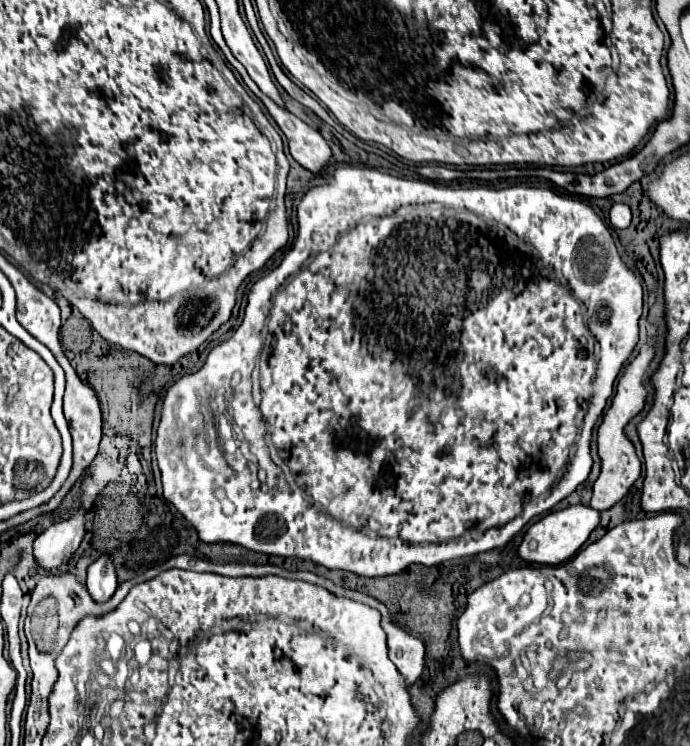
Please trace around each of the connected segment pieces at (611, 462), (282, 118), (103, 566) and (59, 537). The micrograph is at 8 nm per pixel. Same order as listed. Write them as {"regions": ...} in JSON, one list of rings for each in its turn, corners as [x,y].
{"regions":[[[[651,335],[645,343],[645,347],[639,351],[639,355],[625,367],[619,383],[617,383],[617,391],[615,391],[615,397],[613,397],[613,403],[611,407],[607,409],[605,417],[603,417],[603,423],[599,425],[599,431],[597,431],[597,445],[599,445],[599,457],[601,457],[601,475],[599,479],[595,481],[593,485],[593,497],[591,497],[591,507],[595,507],[597,511],[605,511],[609,507],[613,507],[617,501],[621,501],[627,491],[631,489],[631,485],[637,481],[639,473],[641,473],[641,463],[635,455],[635,447],[633,443],[627,439],[625,435],[625,425],[637,417],[645,403],[647,403],[647,387],[645,387],[645,371],[649,367],[649,363],[653,361],[655,357],[655,337]]],[[[217,43],[219,49],[225,53],[227,61],[239,71],[239,75],[243,77],[245,85],[265,103],[267,111],[271,113],[271,117],[275,119],[275,123],[279,125],[279,129],[285,133],[287,141],[289,141],[289,153],[293,155],[293,159],[303,165],[305,169],[319,173],[327,161],[331,159],[331,147],[327,145],[327,141],[321,137],[319,131],[315,131],[313,127],[309,127],[307,123],[303,123],[299,117],[295,117],[291,111],[279,107],[271,97],[267,97],[257,85],[255,81],[247,75],[245,67],[239,67],[239,61],[231,55],[229,47],[225,43]]],[[[101,555],[87,569],[87,591],[95,601],[107,601],[117,589],[117,573],[109,555]]],[[[77,505],[69,519],[53,523],[35,539],[33,555],[45,571],[57,569],[77,551],[85,537],[85,513],[85,507]]]]}

